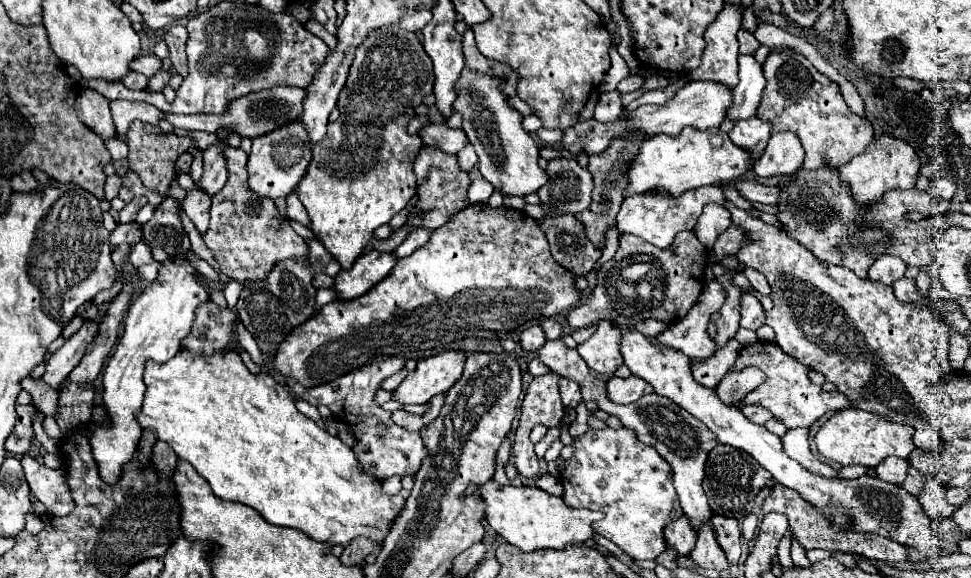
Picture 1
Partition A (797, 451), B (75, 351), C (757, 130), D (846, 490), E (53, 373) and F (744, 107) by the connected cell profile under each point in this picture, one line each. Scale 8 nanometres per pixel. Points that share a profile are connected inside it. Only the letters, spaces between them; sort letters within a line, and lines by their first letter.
A
B E
C
D
F

